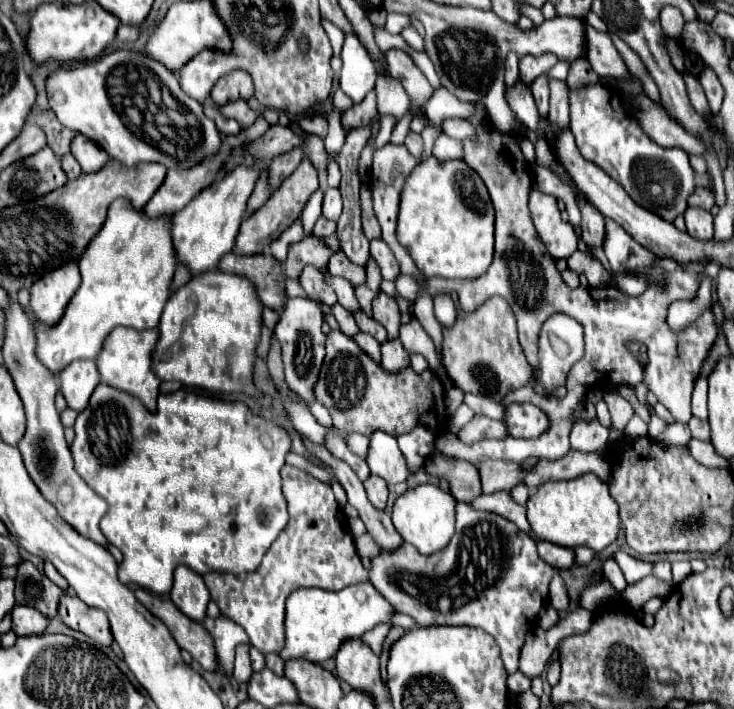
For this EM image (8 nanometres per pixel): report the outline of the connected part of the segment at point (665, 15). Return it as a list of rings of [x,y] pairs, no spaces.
[[[664,6],[660,12],[660,22],[668,36],[680,36],[680,32],[684,28],[682,12],[676,6]]]

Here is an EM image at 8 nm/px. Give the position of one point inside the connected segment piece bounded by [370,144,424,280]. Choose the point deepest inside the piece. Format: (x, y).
(392, 165)

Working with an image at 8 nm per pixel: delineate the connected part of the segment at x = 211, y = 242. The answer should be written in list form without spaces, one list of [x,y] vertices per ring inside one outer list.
[[[256,160],[252,166],[238,164],[224,178],[216,180],[212,186],[204,188],[192,202],[174,214],[172,218],[172,236],[178,260],[186,264],[192,274],[200,274],[206,270],[214,270],[220,262],[222,254],[232,252],[240,222],[246,212],[246,202],[260,178],[260,174],[268,168],[268,162]]]

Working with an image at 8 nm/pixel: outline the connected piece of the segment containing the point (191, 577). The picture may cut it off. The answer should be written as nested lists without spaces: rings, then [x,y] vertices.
[[[178,566],[174,570],[174,586],[170,592],[170,600],[184,616],[194,622],[202,622],[206,618],[210,592],[200,574],[192,572],[186,566]]]

